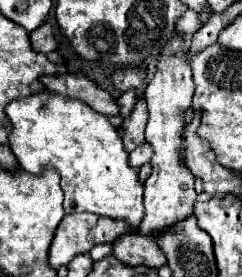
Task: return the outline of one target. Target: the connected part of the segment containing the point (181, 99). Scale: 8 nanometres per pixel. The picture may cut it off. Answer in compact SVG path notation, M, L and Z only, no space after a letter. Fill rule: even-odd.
M174 35L164 49L160 51L162 57L158 61L158 71L150 85L144 91L144 97L148 101L148 127L146 127L146 141L152 145L152 175L144 183L144 219L140 223L140 233L150 237L152 241L158 241L158 237L172 225L180 223L188 215L192 215L192 205L196 201L196 189L194 189L194 177L190 169L180 161L182 151L182 129L184 129L184 113L192 105L194 95L194 81L192 81L192 69L186 63L184 53L184 41L182 37Z

